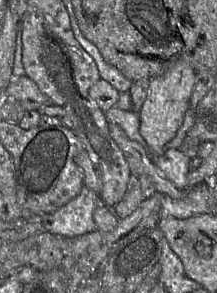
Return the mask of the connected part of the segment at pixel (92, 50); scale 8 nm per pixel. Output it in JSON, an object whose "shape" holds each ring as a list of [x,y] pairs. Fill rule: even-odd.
{"shape":[[[69,16],[69,19],[75,39],[94,60],[100,78],[111,84],[118,92],[128,92],[133,82],[126,78],[117,68],[105,62],[97,47],[81,33],[75,16]]]}

